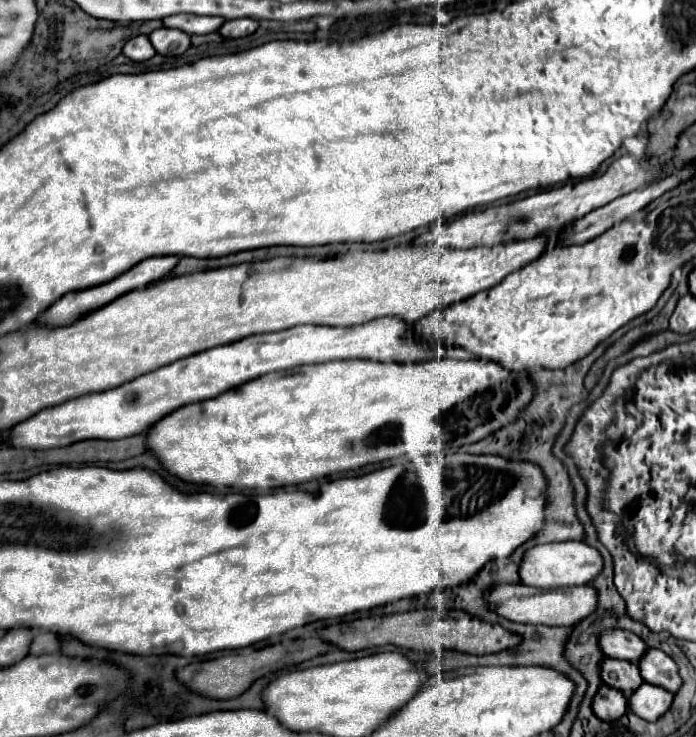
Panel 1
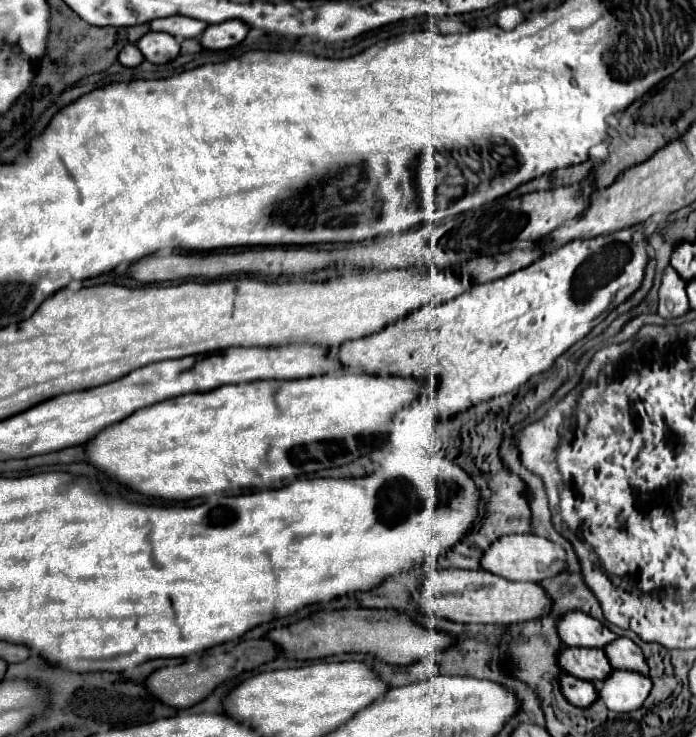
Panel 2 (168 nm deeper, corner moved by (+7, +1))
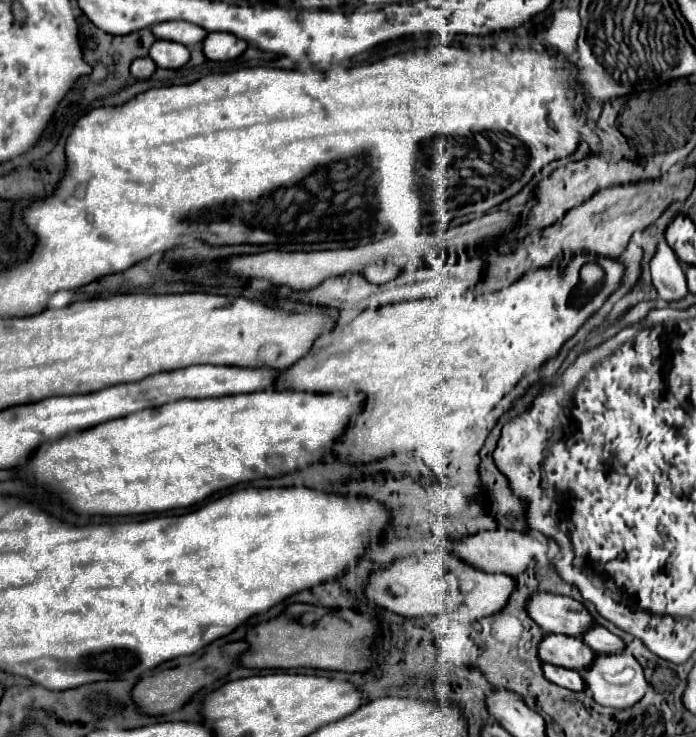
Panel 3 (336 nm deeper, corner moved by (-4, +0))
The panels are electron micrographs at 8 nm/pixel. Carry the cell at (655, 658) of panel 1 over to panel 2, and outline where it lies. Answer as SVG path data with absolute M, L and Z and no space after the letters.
M617 637L615 643L609 643L609 647L603 647L607 659L609 659L609 665L615 669L629 669L629 671L637 671L637 673L643 673L647 675L649 673L649 667L643 659L643 653L641 649L627 637Z

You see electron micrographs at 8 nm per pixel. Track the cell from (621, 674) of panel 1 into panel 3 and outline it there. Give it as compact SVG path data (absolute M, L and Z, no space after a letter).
M548 634L544 638L544 644L540 644L540 660L560 666L560 668L570 668L578 672L586 672L592 662L596 660L596 652L584 640L580 638L568 638L568 636L552 636Z

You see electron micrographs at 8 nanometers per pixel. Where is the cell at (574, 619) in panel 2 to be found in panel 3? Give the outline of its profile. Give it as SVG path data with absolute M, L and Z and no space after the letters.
M536 594L528 602L528 612L532 612L532 618L544 628L546 634L584 636L594 628L594 618L584 604L568 596Z

